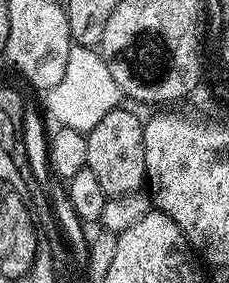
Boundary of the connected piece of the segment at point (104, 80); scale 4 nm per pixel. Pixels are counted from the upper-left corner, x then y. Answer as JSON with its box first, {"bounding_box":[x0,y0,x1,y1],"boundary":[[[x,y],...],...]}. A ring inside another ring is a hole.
{"bounding_box":[43,47,123,135],"boundary":[[[74,47],[69,51],[67,71],[63,71],[63,79],[55,83],[50,89],[44,90],[43,109],[58,122],[62,129],[74,129],[88,135],[97,123],[112,109],[122,104],[123,94],[111,79],[111,71],[107,71],[107,63],[101,58],[100,52],[89,50],[89,47]]]}

